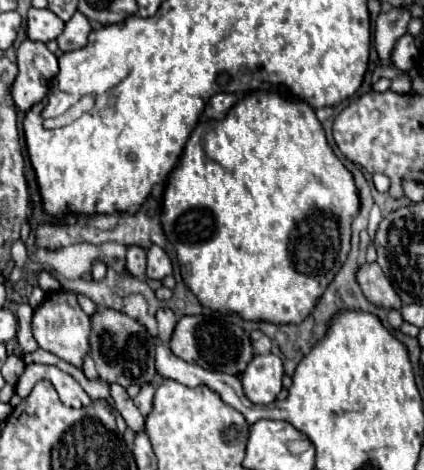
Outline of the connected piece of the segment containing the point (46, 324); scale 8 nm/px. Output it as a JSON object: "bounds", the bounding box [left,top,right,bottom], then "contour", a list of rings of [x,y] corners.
{"bounds":[33,292,91,368],"contour":[[[53,292],[45,298],[45,302],[33,312],[33,336],[37,344],[59,356],[61,360],[73,364],[75,368],[83,368],[83,360],[89,352],[89,334],[91,334],[91,318],[81,310],[77,296],[73,292]]]}

